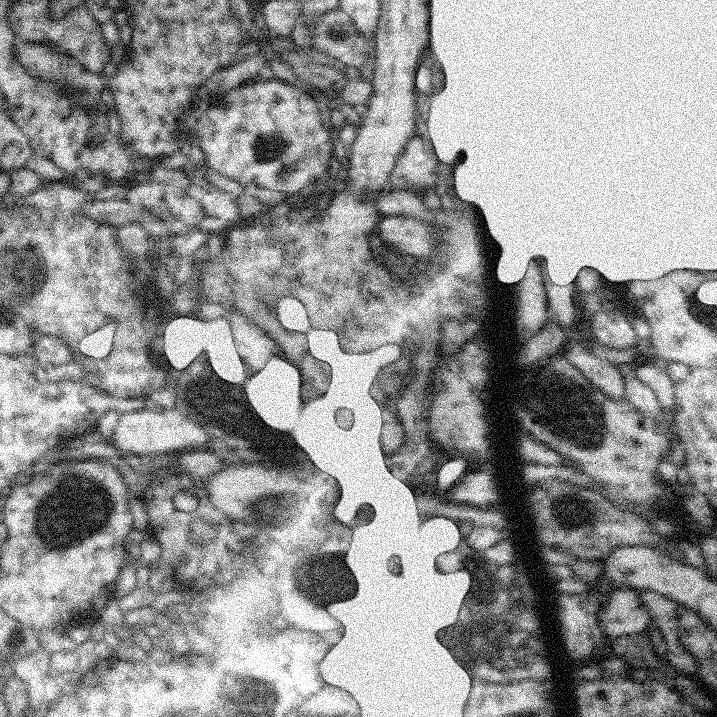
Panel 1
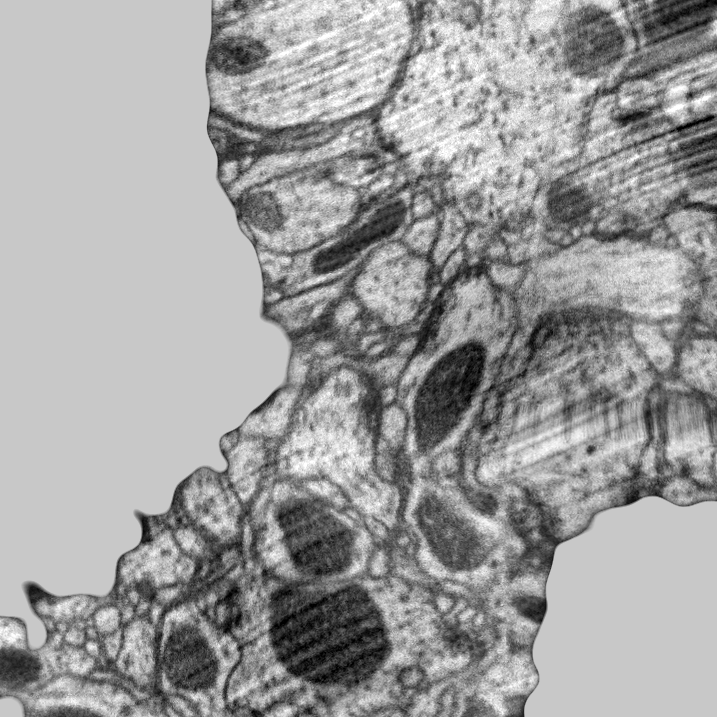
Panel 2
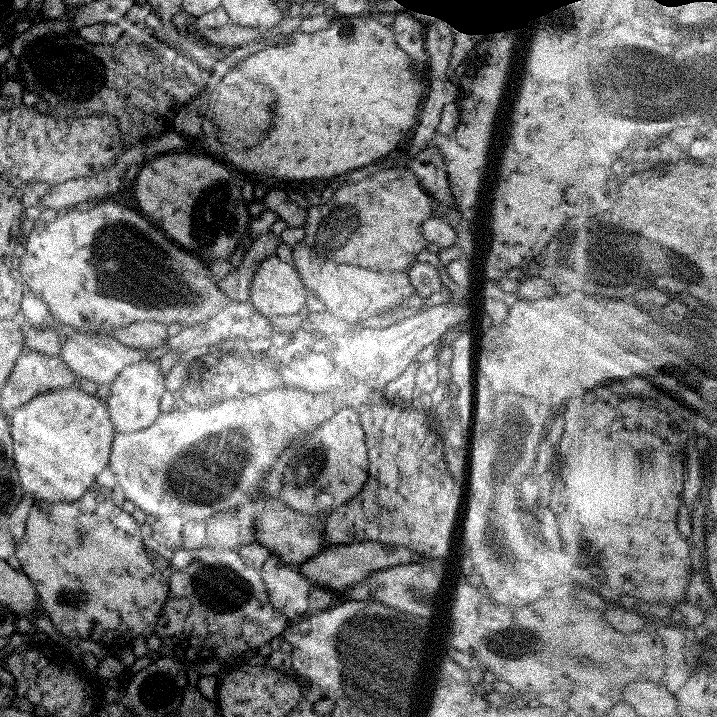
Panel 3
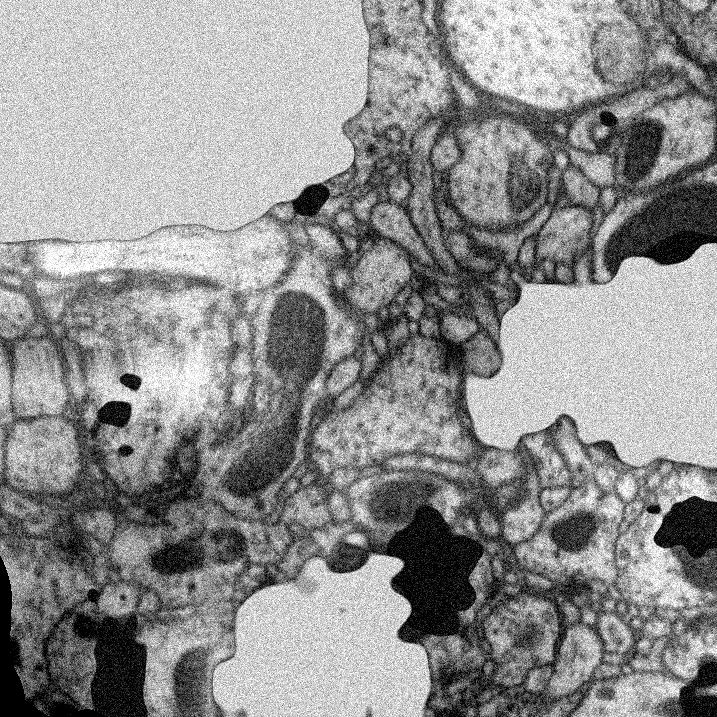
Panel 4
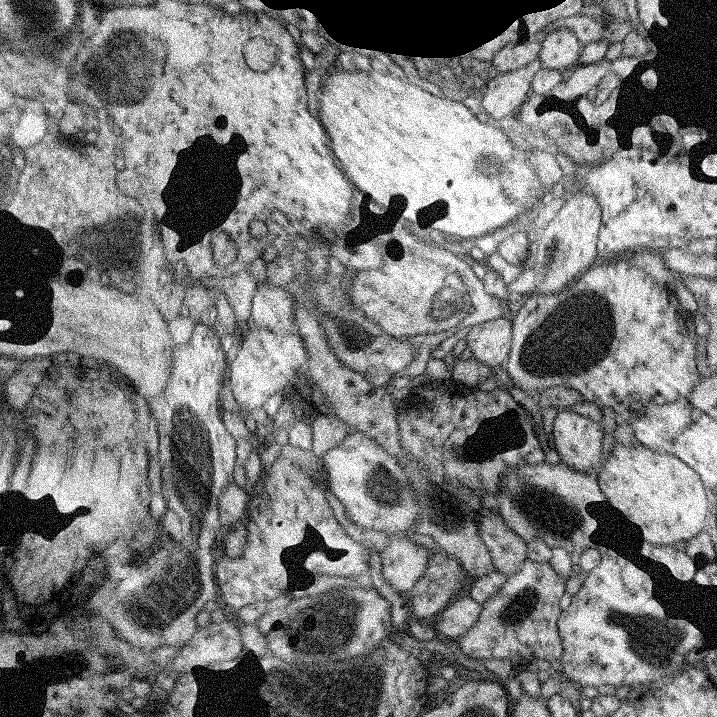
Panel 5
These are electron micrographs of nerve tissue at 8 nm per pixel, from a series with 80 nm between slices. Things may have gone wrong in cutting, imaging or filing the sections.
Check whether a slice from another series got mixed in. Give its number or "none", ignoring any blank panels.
1

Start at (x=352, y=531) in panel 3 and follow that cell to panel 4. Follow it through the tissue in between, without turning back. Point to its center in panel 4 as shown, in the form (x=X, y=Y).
(x=409, y=408)

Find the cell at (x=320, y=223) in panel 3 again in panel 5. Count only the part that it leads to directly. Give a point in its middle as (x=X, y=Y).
(x=415, y=298)

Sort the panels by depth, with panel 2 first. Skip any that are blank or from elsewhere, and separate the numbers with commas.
2, 5, 4, 3

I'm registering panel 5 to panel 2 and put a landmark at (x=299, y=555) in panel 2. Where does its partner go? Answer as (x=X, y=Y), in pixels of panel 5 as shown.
(x=340, y=642)

